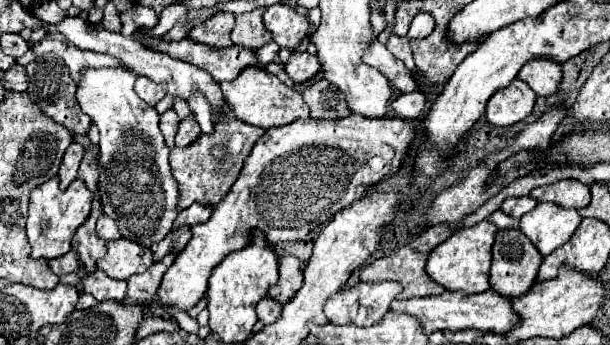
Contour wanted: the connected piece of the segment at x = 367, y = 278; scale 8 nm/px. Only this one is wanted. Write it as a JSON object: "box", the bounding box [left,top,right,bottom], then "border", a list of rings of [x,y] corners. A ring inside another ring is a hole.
{"box":[361,224,457,300],"border":[[[435,224],[435,226],[429,226],[427,230],[423,230],[419,234],[419,238],[415,238],[411,244],[395,250],[393,254],[389,256],[383,256],[383,258],[377,258],[375,262],[371,262],[369,266],[365,266],[361,270],[361,282],[383,282],[383,280],[395,280],[403,286],[403,292],[397,296],[399,300],[407,300],[407,298],[417,298],[417,296],[433,296],[433,294],[443,294],[445,288],[439,286],[435,280],[431,280],[427,274],[425,274],[425,264],[427,264],[427,258],[429,254],[441,244],[445,242],[457,228],[451,228],[447,224]]]}

